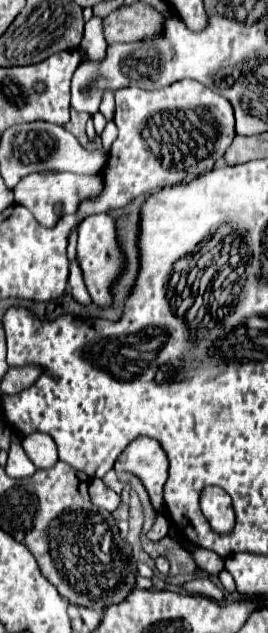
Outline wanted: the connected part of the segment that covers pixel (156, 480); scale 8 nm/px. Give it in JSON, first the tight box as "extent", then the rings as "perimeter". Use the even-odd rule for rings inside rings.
{"extent":[113,437,169,511],"perimeter":[[[137,437],[129,443],[127,449],[117,457],[113,469],[119,471],[129,471],[137,475],[156,511],[162,511],[165,507],[163,500],[163,488],[169,473],[169,459],[163,451],[163,447],[149,437]]]}

